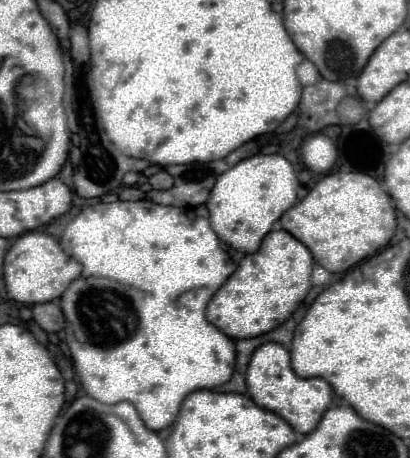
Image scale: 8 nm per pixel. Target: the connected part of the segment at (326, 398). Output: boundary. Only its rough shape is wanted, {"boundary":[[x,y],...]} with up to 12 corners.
{"boundary":[[280,343],[248,363],[247,393],[302,435],[332,401],[324,379],[292,371]]}

